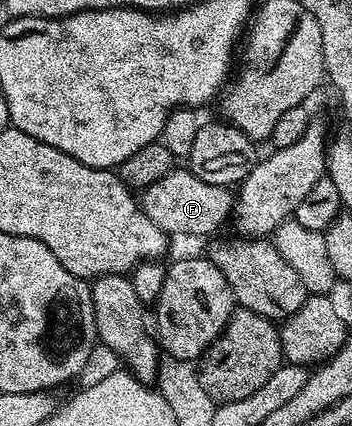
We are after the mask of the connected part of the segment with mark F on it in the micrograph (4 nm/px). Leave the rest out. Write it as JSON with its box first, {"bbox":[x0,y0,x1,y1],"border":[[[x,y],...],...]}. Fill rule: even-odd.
{"bbox":[140,169,236,236],"border":[[[175,169],[168,177],[160,177],[156,185],[148,185],[140,195],[142,211],[165,231],[167,236],[210,235],[221,229],[234,214],[236,195],[224,185],[208,185],[188,169]]]}

